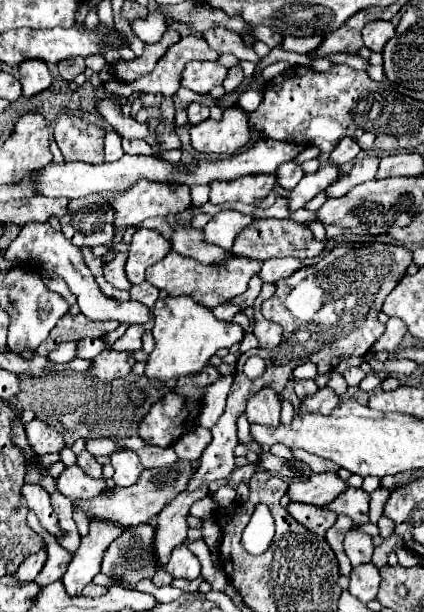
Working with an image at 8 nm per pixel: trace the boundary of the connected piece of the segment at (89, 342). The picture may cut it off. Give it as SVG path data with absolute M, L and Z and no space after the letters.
M81 339L77 341L77 357L79 359L93 359L105 349L103 339Z

